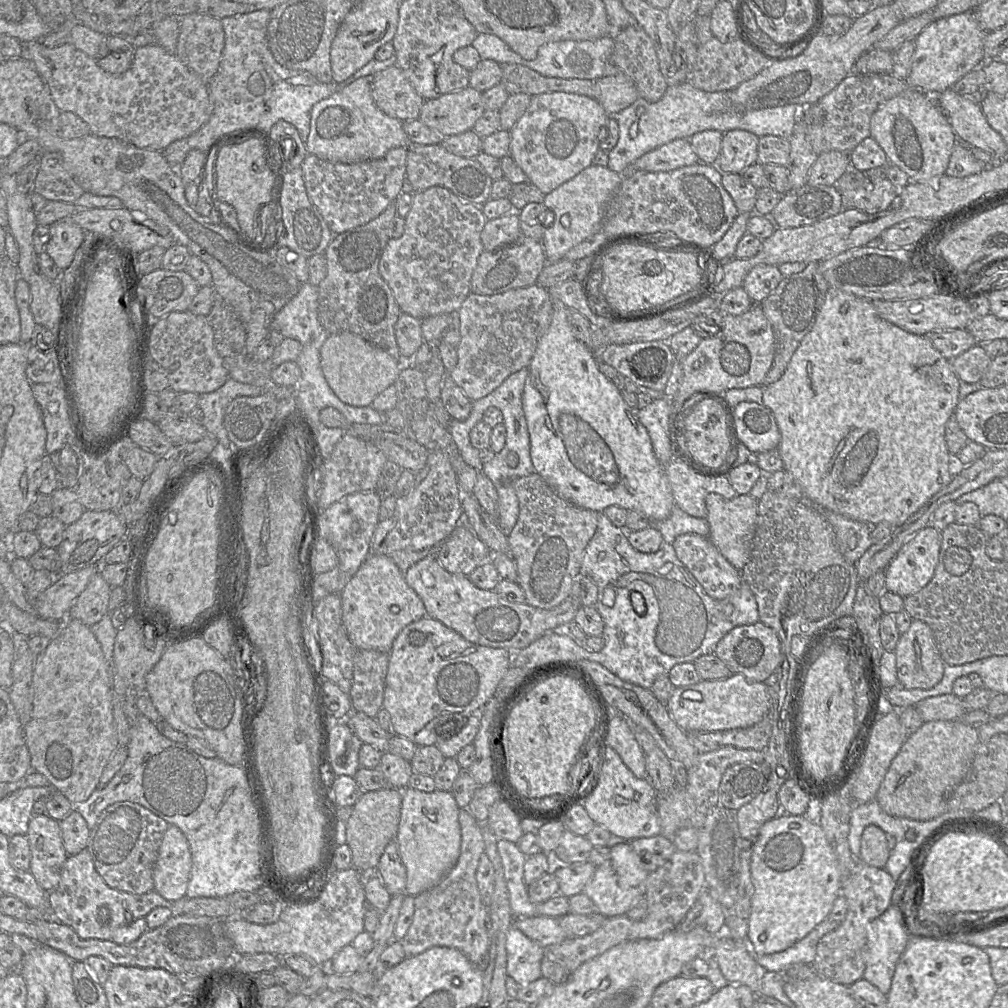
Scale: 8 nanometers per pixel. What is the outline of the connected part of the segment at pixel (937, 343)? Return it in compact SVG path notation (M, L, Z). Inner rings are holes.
M966 329L934 330L924 336L948 360L954 359L977 344L974 336Z

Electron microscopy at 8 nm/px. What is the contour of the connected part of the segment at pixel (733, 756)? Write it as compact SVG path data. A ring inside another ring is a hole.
M723 746L717 750L699 753L697 762L687 770L687 784L680 786L665 796L658 796L657 811L660 820L660 835L672 841L677 831L683 828L700 827L707 812L719 805L719 788L725 770L736 763L764 763L764 752L753 749L739 749L733 746Z

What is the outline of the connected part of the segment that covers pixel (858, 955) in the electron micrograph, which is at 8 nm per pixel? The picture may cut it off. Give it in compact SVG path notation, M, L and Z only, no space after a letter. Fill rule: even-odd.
M856 858L854 872L848 879L842 879L840 894L847 899L846 917L835 930L824 935L817 945L816 957L811 965L818 975L845 986L863 978L863 950L867 939L867 925L891 905L896 882L886 869L867 865Z

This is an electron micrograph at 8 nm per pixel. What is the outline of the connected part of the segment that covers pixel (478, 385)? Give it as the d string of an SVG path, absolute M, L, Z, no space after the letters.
M533 284L496 295L471 292L458 314L461 332L458 362L448 375L471 401L476 401L489 395L511 374L529 367L540 339L551 324L553 304L547 289Z

